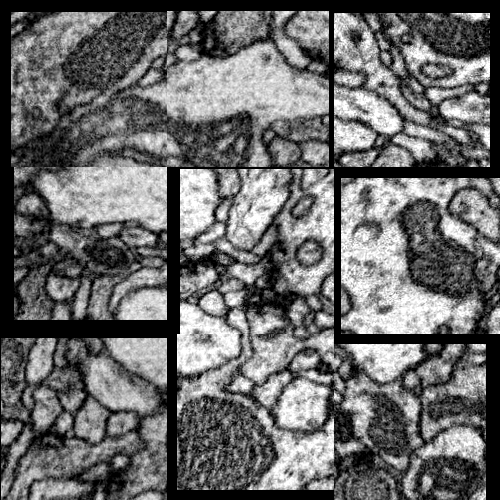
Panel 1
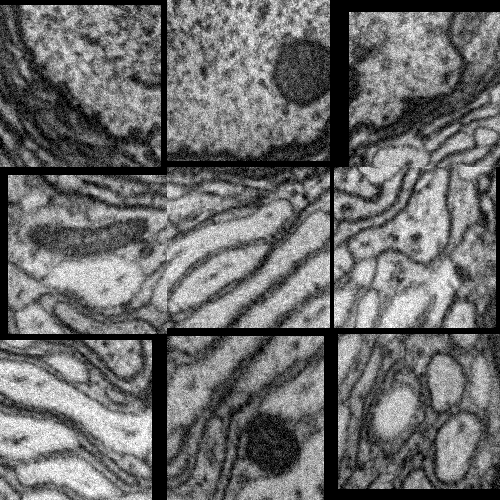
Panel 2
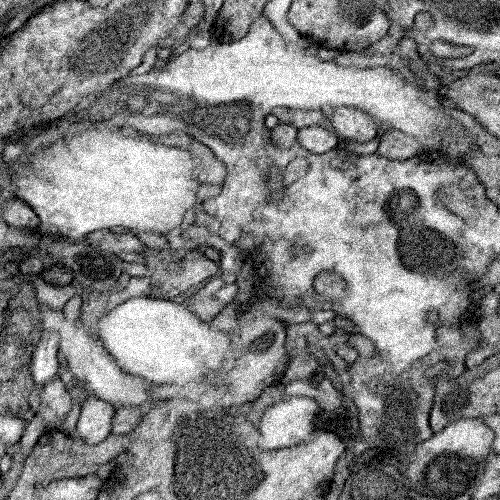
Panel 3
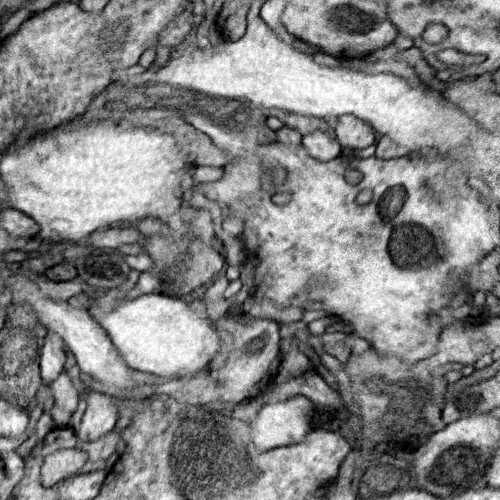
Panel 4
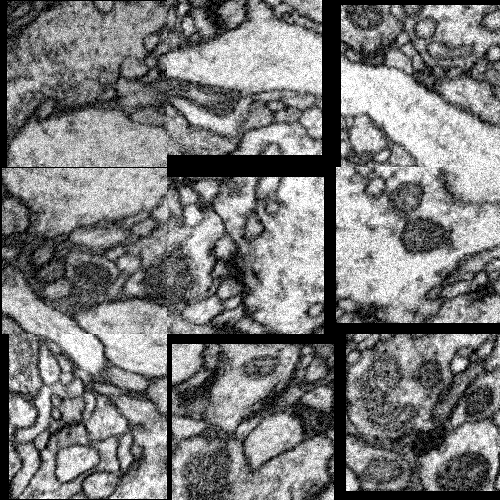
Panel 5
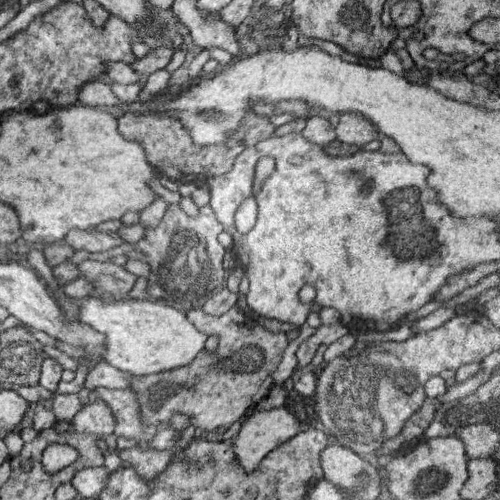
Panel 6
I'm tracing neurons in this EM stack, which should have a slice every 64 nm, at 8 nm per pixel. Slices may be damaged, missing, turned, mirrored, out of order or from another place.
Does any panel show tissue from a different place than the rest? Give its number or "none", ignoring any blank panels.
2

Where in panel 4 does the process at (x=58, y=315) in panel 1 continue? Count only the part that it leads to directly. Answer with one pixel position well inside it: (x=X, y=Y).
(x=52, y=360)

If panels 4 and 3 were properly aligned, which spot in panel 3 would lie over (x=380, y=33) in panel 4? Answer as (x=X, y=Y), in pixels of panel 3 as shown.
(x=376, y=24)

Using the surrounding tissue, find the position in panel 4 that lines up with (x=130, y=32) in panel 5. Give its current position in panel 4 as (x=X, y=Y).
(x=123, y=35)

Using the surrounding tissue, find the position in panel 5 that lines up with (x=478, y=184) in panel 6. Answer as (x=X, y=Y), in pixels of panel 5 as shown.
(x=476, y=182)

